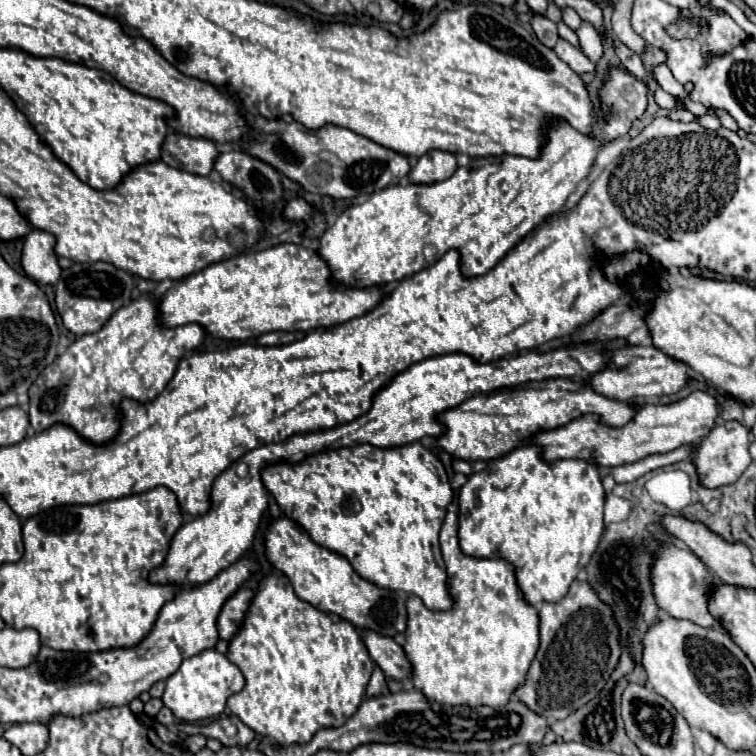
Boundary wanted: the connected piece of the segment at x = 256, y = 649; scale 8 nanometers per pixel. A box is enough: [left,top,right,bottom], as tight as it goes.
[225,574,373,744]

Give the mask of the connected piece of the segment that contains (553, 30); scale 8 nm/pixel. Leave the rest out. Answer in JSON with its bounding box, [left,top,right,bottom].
[530,16,559,48]

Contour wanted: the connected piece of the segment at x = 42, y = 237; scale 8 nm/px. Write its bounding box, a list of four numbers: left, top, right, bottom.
[21,228,61,286]

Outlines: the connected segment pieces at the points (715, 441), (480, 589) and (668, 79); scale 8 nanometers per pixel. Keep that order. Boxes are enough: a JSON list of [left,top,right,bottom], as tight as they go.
[[693,420,753,488],[403,512,539,708],[655,64,689,98]]

